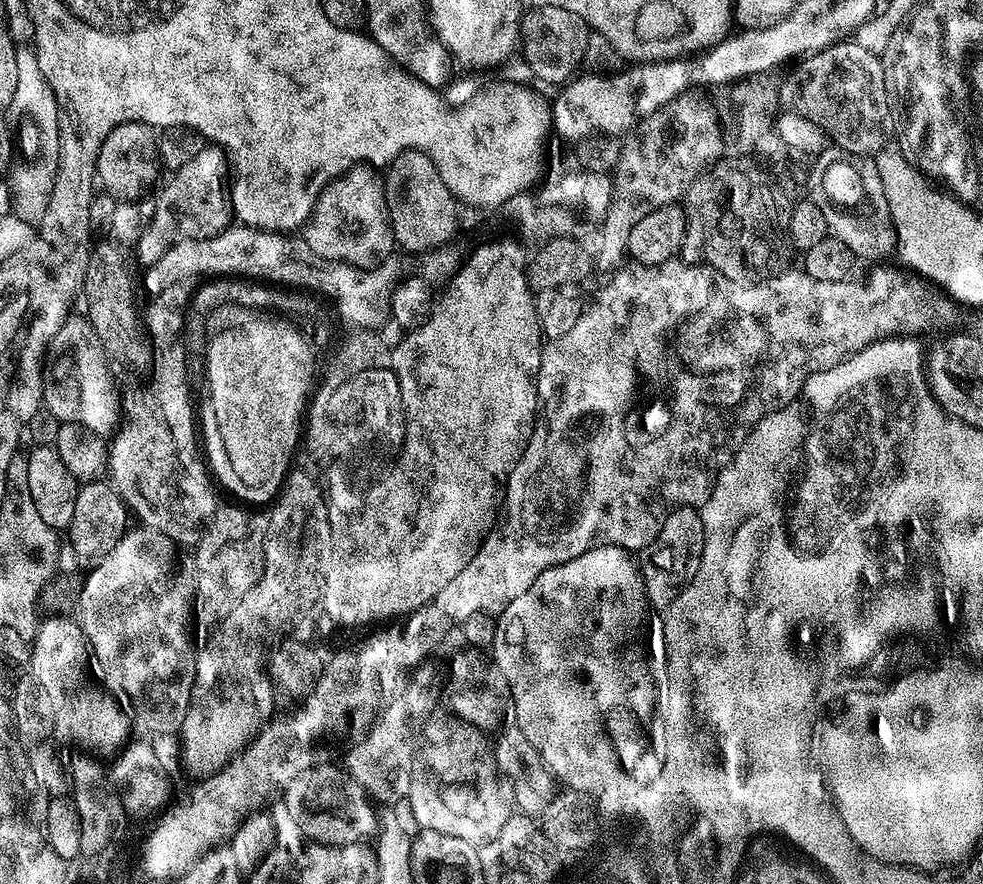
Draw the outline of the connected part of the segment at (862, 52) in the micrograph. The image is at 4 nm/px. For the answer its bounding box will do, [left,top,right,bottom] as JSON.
[780,43,890,158]

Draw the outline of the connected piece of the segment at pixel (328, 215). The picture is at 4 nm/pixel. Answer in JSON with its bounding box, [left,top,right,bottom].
[306,162,393,262]

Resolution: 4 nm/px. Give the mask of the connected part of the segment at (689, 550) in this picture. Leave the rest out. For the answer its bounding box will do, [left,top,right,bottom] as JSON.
[642,507,704,610]

